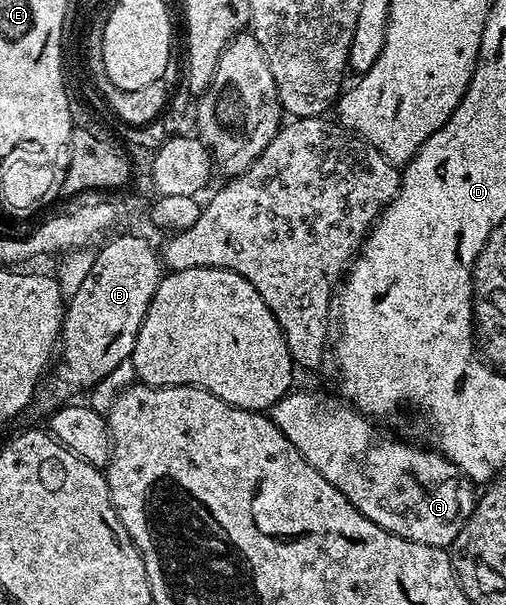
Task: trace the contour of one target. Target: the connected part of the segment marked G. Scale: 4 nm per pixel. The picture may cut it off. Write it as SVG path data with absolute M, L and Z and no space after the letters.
M297 390L285 394L279 402L275 402L268 416L298 449L300 456L304 456L304 460L308 460L308 464L312 464L312 468L316 468L316 472L320 472L320 476L328 480L328 484L344 492L350 503L364 516L368 516L372 524L380 524L380 528L396 536L404 536L404 540L412 540L416 544L449 548L476 505L476 486L470 481L470 477L460 472L460 468L449 462L439 451L385 438L367 415L355 410L345 401L337 397L321 398L306 390Z

